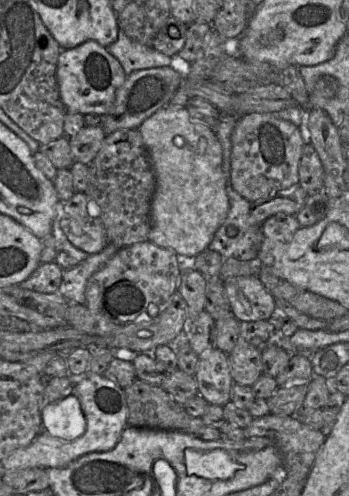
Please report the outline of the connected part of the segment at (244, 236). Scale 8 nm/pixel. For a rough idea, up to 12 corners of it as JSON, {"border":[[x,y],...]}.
{"border":[[229,182],[228,215],[208,249],[256,259],[265,236]]}

